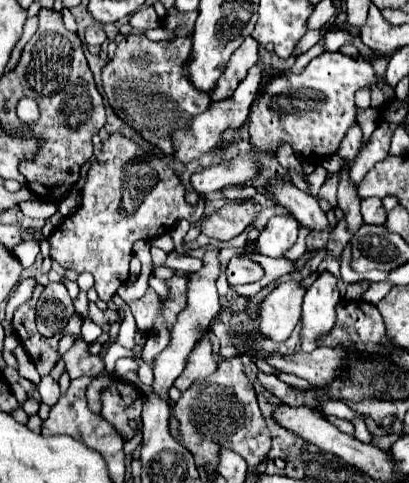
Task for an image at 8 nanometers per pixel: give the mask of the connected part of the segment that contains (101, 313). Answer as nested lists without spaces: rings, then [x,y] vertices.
[[[90,302],[90,306],[88,306],[88,316],[90,316],[96,324],[100,324],[102,328],[104,328],[104,326],[112,326],[112,324],[118,322],[118,312],[116,312],[116,310],[112,310],[112,308],[100,310],[94,302]]]

